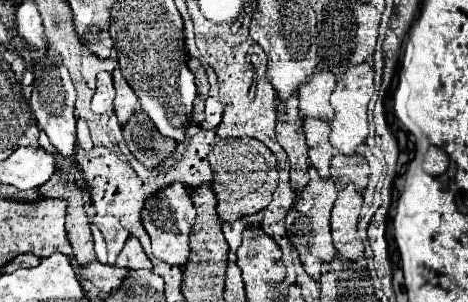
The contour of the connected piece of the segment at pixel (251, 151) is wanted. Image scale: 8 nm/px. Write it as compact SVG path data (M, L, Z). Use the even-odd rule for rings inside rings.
M251 137L223 139L213 147L209 161L213 167L213 191L219 201L217 215L221 217L221 221L233 223L239 217L255 215L265 205L269 205L271 193L279 183L277 159L273 151L267 149L259 139Z

